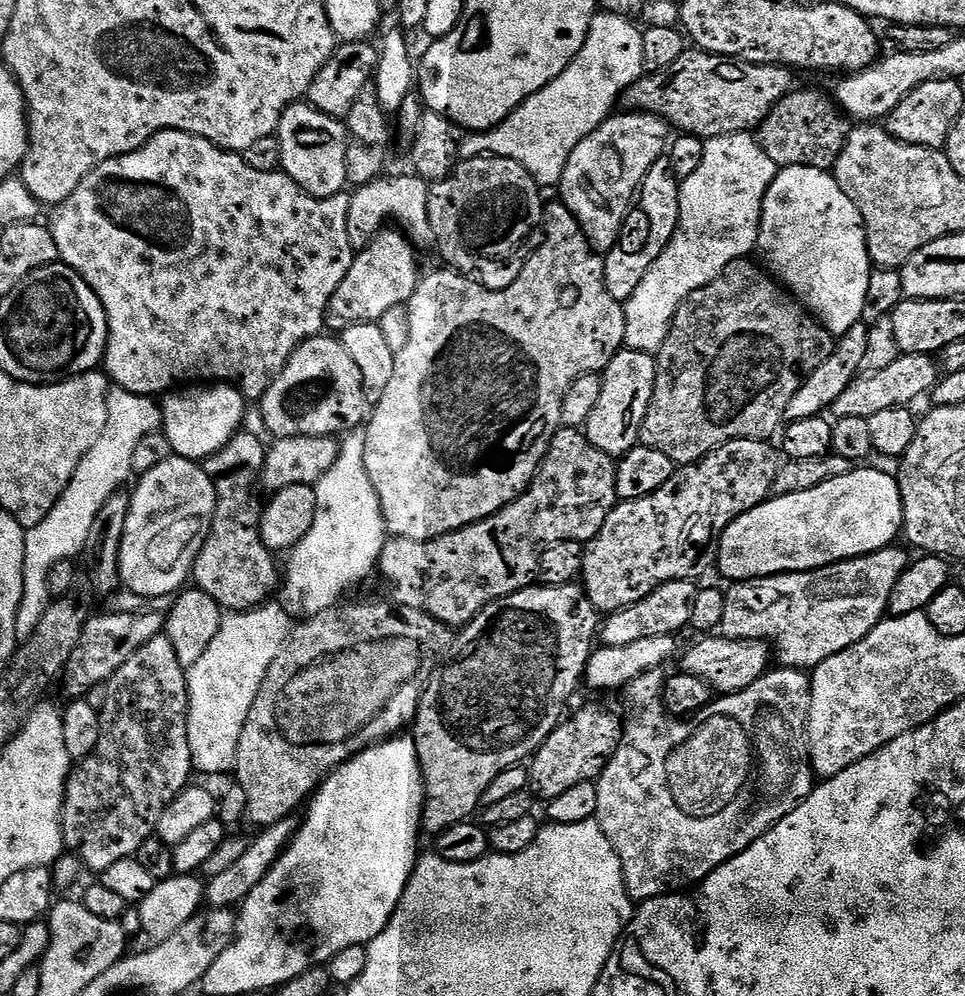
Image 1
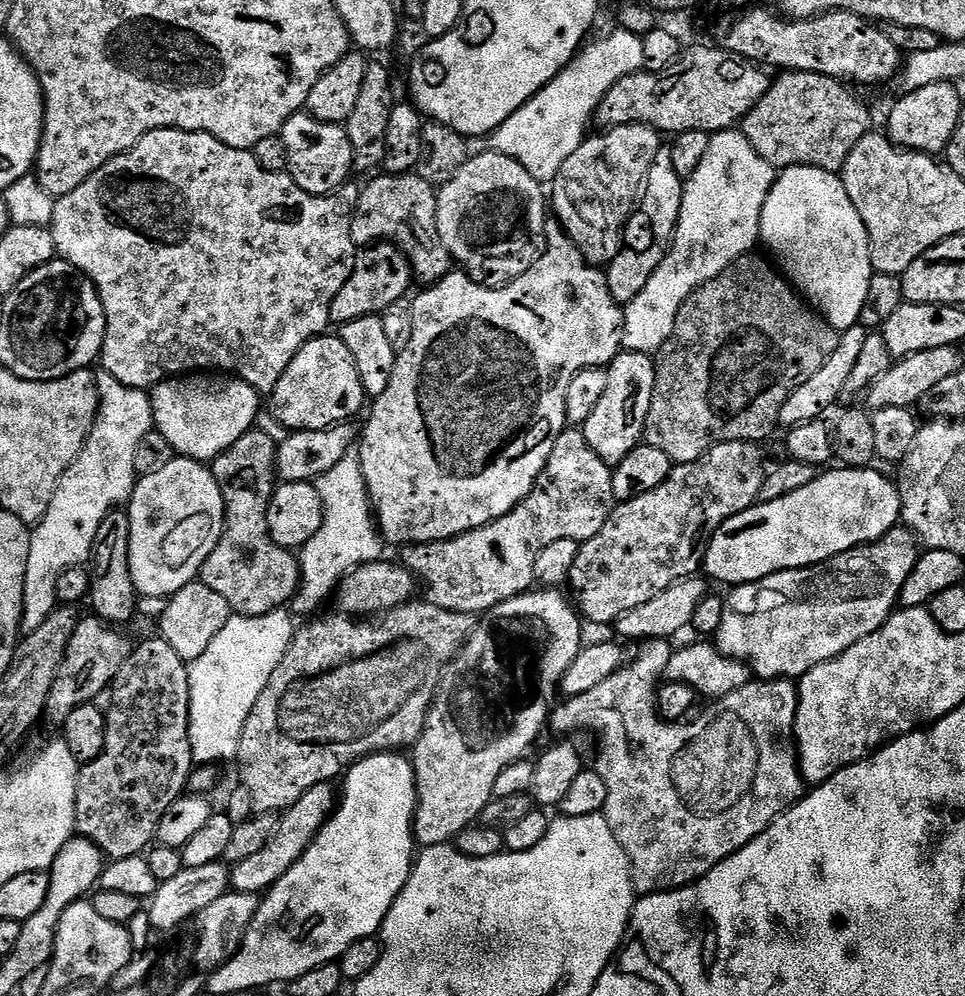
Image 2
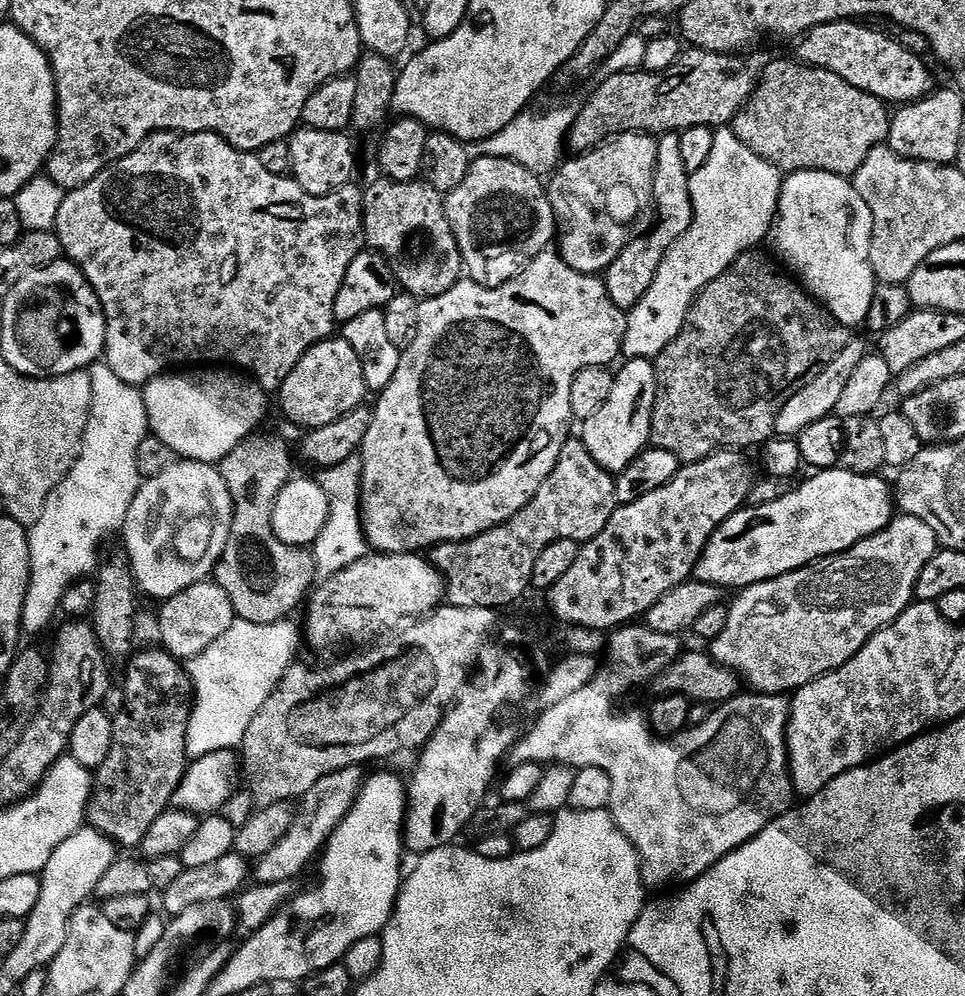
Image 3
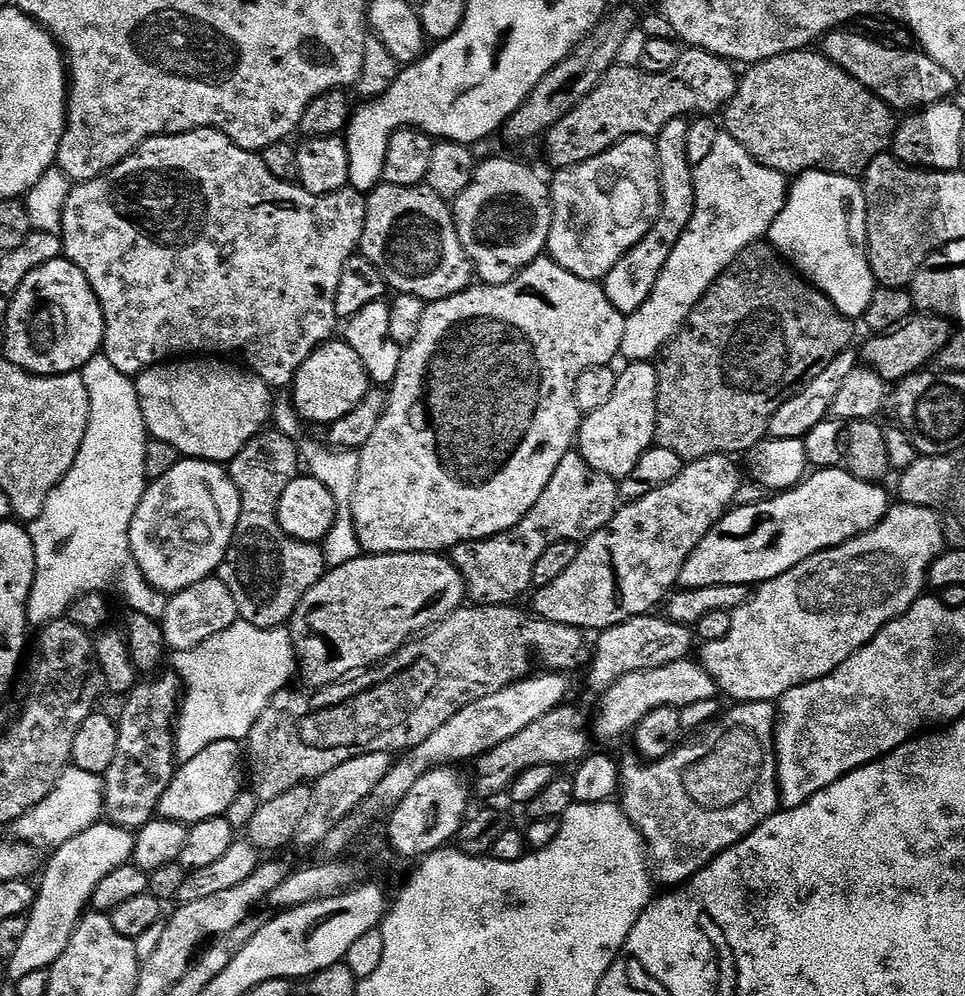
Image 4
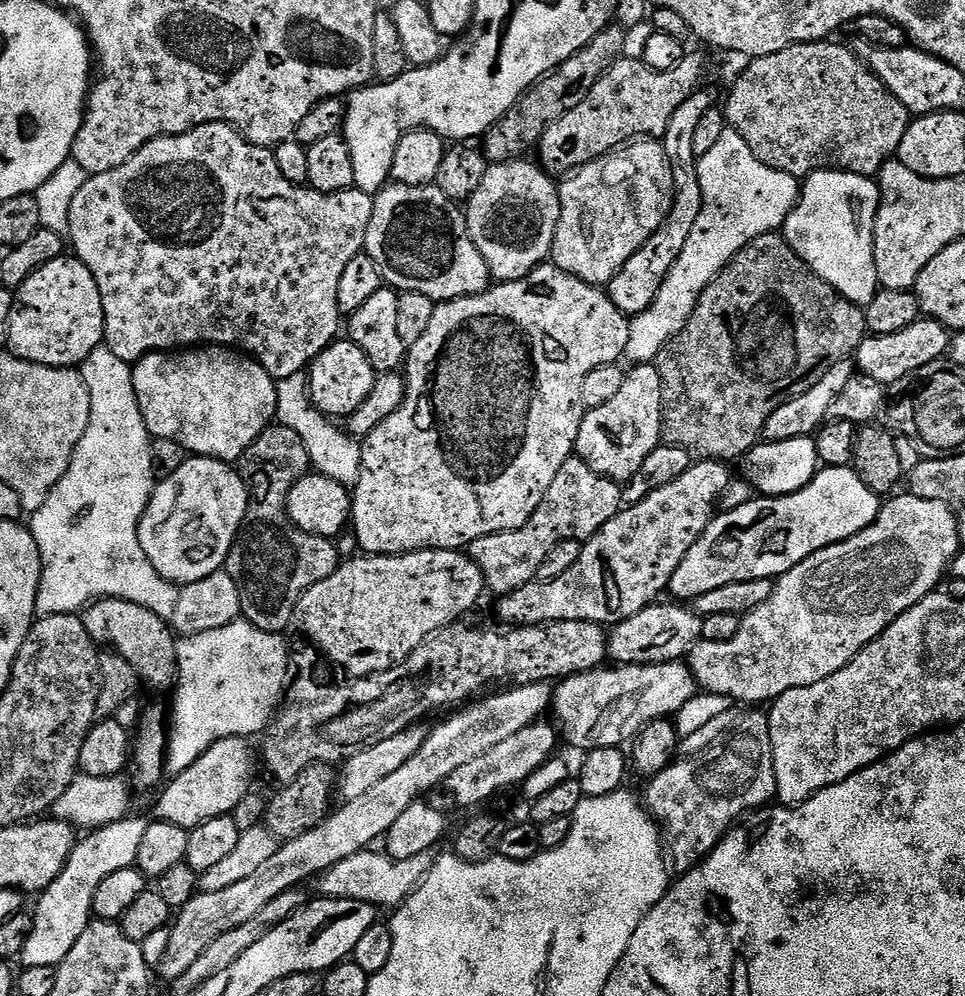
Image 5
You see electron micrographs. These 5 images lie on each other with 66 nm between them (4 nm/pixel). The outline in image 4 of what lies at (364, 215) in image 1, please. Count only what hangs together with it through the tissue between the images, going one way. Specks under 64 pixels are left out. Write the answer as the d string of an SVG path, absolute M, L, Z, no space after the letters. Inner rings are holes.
M383 182L367 193L366 226L362 230L359 251L378 266L389 289L404 298L422 298L425 302L445 300L465 292L474 280L471 260L460 246L456 219L452 216L449 201L442 199L427 186L394 186Z

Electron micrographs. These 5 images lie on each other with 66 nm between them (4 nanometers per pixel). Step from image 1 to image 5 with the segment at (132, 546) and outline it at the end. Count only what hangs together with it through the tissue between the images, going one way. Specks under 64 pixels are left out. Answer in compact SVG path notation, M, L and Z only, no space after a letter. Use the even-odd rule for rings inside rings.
M197 456L185 459L174 474L163 477L152 489L152 497L140 519L138 538L144 556L163 579L177 586L206 579L210 574L221 571L228 559L240 527L244 525L244 515L248 512L248 487L239 471L231 463L215 460L212 456Z

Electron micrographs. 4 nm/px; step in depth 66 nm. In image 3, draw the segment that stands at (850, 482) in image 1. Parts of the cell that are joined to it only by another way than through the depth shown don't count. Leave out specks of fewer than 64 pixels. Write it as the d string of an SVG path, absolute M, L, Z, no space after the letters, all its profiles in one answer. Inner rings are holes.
M843 466L825 468L812 474L801 488L793 487L778 502L766 502L766 506L740 509L710 538L704 547L700 561L696 564L695 579L716 584L722 590L748 588L763 580L773 580L787 572L813 564L824 556L845 552L868 536L878 534L894 519L894 492L884 480L866 478L857 472L850 472Z

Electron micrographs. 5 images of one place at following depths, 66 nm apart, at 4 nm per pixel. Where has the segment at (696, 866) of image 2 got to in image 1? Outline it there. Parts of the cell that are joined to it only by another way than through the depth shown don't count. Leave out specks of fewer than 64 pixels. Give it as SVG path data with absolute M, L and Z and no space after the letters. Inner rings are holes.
M780 666L777 669L777 672L776 669L769 670L765 676L758 678L758 682L754 682L754 686L748 688L748 700L752 700L752 704L744 700L725 702L721 696L715 699L720 703L720 712L716 714L736 722L742 728L742 734L747 736L748 780L742 780L733 799L726 802L718 812L706 812L704 816L690 814L688 823L684 816L680 816L680 812L676 812L676 804L672 804L668 788L664 788L664 756L668 756L668 748L676 744L677 719L664 704L665 669L650 670L627 685L628 720L626 716L626 723L622 728L624 737L621 738L616 752L614 748L609 755L604 772L596 784L598 810L594 819L600 824L600 829L606 834L622 862L624 885L634 902L680 894L699 885L718 866L742 854L742 850L753 844L761 831L769 832L812 793L814 773L812 759L808 756L808 703L812 697L812 678L807 671L799 668ZM766 813L772 815L760 828L760 817Z

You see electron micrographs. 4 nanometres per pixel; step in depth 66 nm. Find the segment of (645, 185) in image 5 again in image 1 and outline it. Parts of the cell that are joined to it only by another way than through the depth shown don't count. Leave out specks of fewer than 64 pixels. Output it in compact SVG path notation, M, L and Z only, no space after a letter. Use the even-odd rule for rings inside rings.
M649 112L621 113L609 116L594 134L578 142L558 185L559 199L578 218L588 244L597 254L608 253L618 242L624 219L634 206L650 166L662 159L670 140L670 125L662 117Z

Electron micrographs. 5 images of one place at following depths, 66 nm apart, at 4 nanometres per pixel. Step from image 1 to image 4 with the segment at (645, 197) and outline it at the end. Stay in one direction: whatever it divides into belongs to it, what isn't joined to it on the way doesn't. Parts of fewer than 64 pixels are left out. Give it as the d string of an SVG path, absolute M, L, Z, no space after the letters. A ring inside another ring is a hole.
M681 118L670 122L660 131L658 137L660 189L662 190L660 216L656 220L656 225L650 230L650 234L646 234L646 238L642 238L638 246L631 248L618 262L618 266L614 266L614 270L610 270L610 274L602 281L604 292L619 312L625 314L637 312L650 298L678 238L687 232L688 223L692 220L696 209L696 191L692 181L694 168L689 164L688 155L684 149L688 137L688 126L689 121Z

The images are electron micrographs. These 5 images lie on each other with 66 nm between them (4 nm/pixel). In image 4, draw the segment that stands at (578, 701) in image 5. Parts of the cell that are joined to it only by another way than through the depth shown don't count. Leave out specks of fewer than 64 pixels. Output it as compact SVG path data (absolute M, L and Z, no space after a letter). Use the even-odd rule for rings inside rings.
M692 658L675 660L666 666L658 666L650 670L638 670L626 674L618 682L614 682L607 690L601 691L600 705L596 708L596 732L604 740L616 740L619 736L631 733L650 714L650 710L658 710L658 706L670 706L682 709L696 702L715 700L718 696L716 679L709 674L704 665Z

